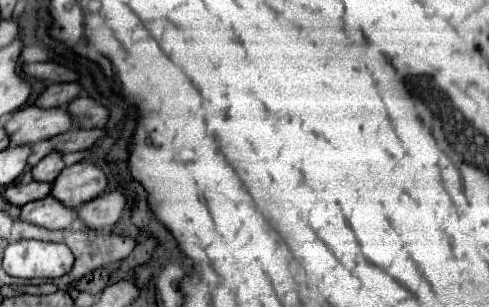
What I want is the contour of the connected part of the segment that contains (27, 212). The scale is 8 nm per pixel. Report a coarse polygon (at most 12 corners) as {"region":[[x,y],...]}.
{"region":[[53,197],[23,205],[25,223],[63,229],[75,217],[73,209]]}

